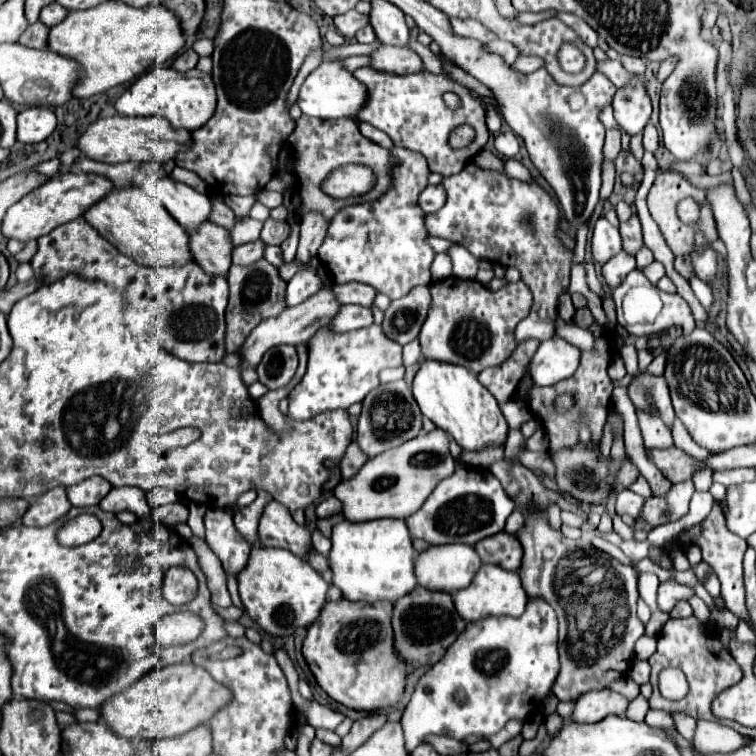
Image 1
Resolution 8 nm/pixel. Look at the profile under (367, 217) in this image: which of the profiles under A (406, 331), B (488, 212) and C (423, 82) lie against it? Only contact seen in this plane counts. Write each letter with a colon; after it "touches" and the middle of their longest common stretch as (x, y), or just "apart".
A: touches (410, 290)
B: touches (425, 224)
C: touches (416, 152)

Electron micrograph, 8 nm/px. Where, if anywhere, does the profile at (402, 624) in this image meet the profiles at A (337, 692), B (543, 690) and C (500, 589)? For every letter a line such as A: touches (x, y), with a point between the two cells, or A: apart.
A: touches (393, 640)
B: touches (449, 646)
C: touches (457, 610)

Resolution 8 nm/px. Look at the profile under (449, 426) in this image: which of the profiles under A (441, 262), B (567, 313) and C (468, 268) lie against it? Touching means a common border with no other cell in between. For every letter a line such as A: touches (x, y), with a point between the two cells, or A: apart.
A: apart
B: apart
C: apart

